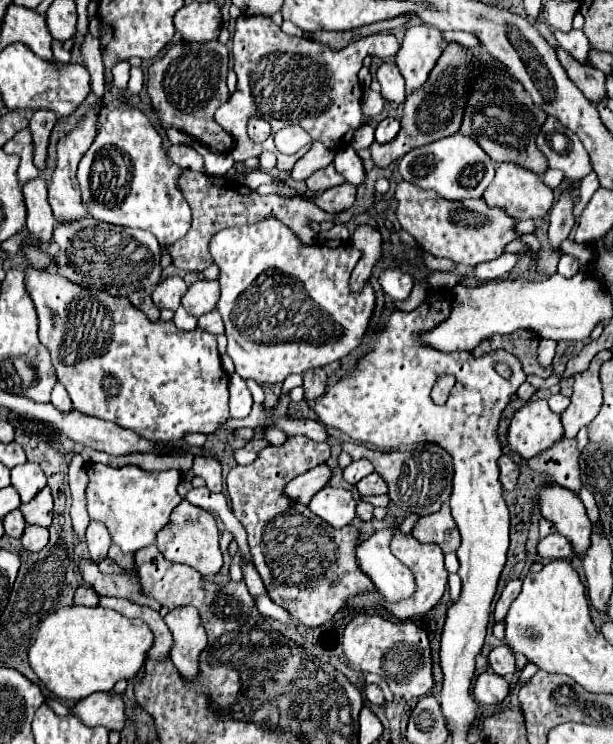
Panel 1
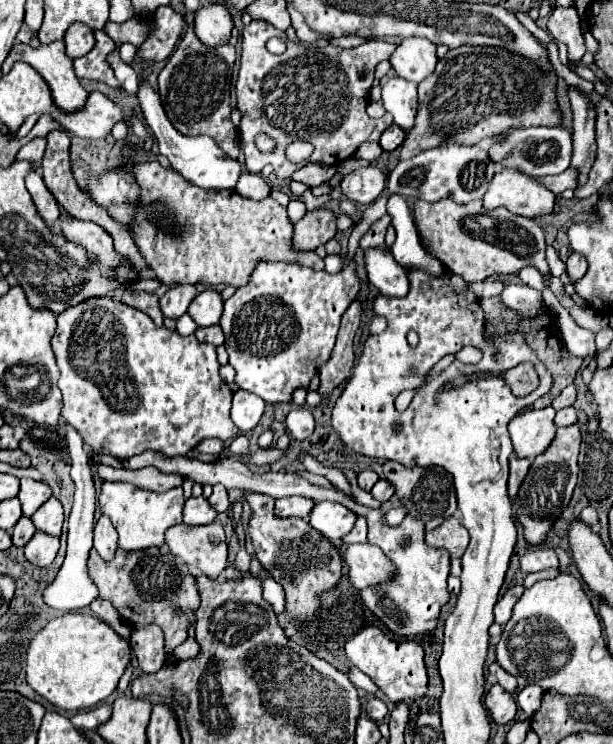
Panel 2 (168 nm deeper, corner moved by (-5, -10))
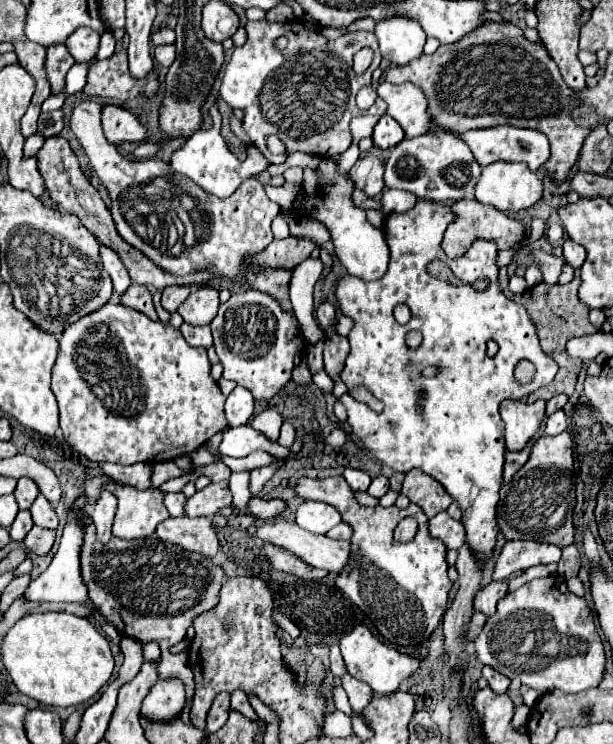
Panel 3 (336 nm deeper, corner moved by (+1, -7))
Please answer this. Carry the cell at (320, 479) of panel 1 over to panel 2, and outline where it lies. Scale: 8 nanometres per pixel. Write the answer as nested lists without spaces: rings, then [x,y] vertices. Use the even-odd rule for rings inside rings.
[[[288,496],[288,498],[276,500],[274,514],[278,518],[306,518],[312,508],[314,508],[314,502],[306,500],[304,496]]]

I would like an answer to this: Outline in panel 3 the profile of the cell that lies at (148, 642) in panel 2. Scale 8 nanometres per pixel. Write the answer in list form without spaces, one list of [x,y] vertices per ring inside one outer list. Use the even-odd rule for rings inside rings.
[[[156,641],[142,643],[142,651],[144,651],[144,661],[158,661],[160,657],[160,647]]]

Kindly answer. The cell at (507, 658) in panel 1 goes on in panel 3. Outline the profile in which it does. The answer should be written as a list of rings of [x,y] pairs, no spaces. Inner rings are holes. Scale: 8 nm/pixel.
[[[488,667],[482,669],[482,677],[488,681],[488,685],[490,685],[496,693],[506,693],[506,689],[508,689],[508,685],[510,685],[510,679],[508,679],[508,677],[504,677],[502,673],[496,673],[494,669],[488,669]]]

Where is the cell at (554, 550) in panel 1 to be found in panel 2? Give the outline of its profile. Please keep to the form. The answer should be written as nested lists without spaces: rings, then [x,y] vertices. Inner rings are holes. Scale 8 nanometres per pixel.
[[[528,548],[520,556],[520,572],[530,574],[530,572],[540,572],[546,568],[558,568],[558,556],[552,548]]]

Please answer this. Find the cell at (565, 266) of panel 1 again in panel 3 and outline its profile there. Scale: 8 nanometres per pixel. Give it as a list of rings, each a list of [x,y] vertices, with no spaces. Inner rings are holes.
[[[566,239],[564,241],[564,259],[574,269],[580,269],[582,263],[584,263],[584,259],[586,259],[586,249],[582,245],[578,245],[576,241],[572,241],[572,239]]]

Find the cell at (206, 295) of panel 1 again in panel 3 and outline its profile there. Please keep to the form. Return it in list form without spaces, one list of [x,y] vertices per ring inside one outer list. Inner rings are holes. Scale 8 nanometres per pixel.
[[[202,285],[190,293],[190,297],[180,305],[178,313],[190,325],[210,325],[218,313],[218,289],[212,285]]]

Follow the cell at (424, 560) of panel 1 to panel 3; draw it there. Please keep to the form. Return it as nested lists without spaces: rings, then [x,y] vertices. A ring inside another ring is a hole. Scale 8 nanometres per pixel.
[[[342,475],[324,479],[300,477],[292,489],[302,499],[334,505],[340,511],[342,521],[346,521],[354,529],[354,535],[350,539],[352,543],[350,565],[354,565],[358,559],[364,559],[382,571],[382,573],[348,573],[346,565],[346,569],[336,577],[336,585],[340,587],[340,591],[348,595],[356,605],[360,605],[360,609],[372,619],[380,635],[390,643],[418,645],[424,639],[428,639],[448,607],[448,591],[452,589],[452,583],[448,581],[446,575],[448,569],[446,547],[440,539],[432,539],[428,535],[428,519],[422,513],[422,509],[412,503],[406,509],[398,509],[394,505],[362,507],[354,499],[352,489],[348,487]],[[408,515],[418,521],[418,533],[410,543],[394,545],[392,533],[396,525]]]

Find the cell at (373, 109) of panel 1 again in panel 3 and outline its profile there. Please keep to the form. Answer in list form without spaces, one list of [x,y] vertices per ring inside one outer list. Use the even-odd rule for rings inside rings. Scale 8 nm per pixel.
[[[372,85],[360,89],[356,95],[356,103],[360,109],[370,109],[374,105],[374,101],[376,101],[376,89]]]

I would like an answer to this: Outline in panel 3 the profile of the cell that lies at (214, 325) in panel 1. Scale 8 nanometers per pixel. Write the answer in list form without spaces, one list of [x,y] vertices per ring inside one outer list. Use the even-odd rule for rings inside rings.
[[[184,323],[180,327],[180,331],[182,331],[184,339],[190,345],[194,345],[194,347],[206,347],[206,349],[212,347],[212,335],[210,335],[210,327],[208,325],[206,327],[194,327],[194,325]]]

